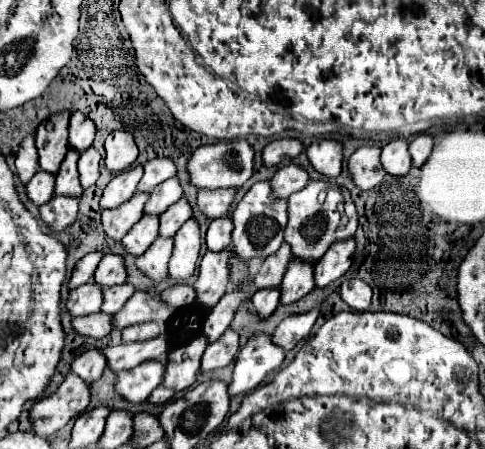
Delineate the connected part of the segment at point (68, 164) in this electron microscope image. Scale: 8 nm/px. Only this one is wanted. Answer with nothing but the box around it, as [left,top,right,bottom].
[54,149,82,199]

